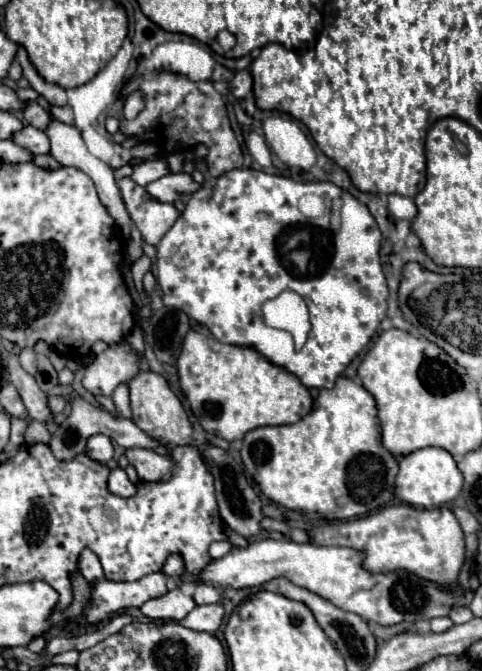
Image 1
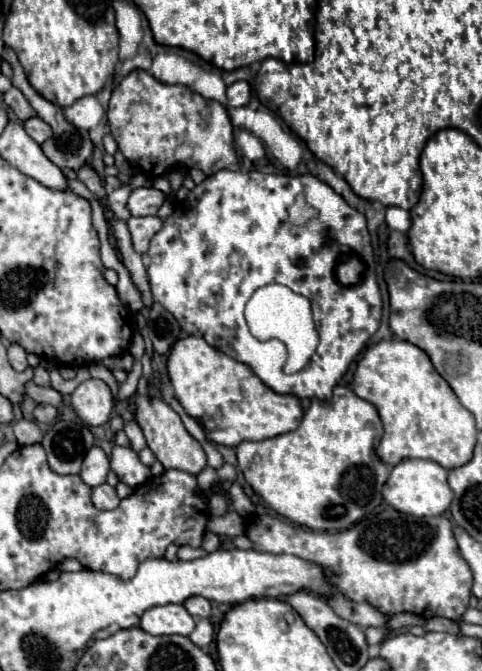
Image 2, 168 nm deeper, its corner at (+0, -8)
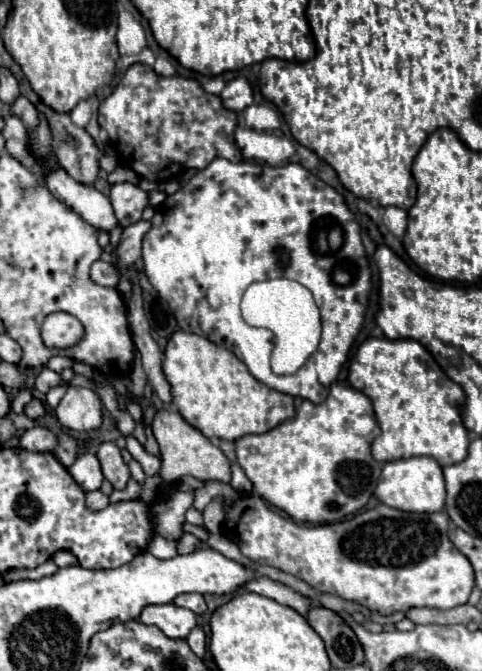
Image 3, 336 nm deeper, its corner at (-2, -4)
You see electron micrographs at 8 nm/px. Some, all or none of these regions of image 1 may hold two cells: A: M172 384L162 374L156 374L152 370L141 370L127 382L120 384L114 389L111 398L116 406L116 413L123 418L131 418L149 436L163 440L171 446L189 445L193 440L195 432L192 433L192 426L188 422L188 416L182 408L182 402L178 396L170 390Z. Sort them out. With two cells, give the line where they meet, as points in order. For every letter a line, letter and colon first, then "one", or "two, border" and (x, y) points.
A: two, border (127, 382), (129, 400), (131, 417)

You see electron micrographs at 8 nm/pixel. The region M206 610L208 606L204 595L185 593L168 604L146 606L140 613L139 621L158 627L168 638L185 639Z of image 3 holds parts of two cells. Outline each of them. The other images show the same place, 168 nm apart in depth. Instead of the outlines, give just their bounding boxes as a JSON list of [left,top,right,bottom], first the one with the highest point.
[[173,593,208,616],[140,602,199,639]]

